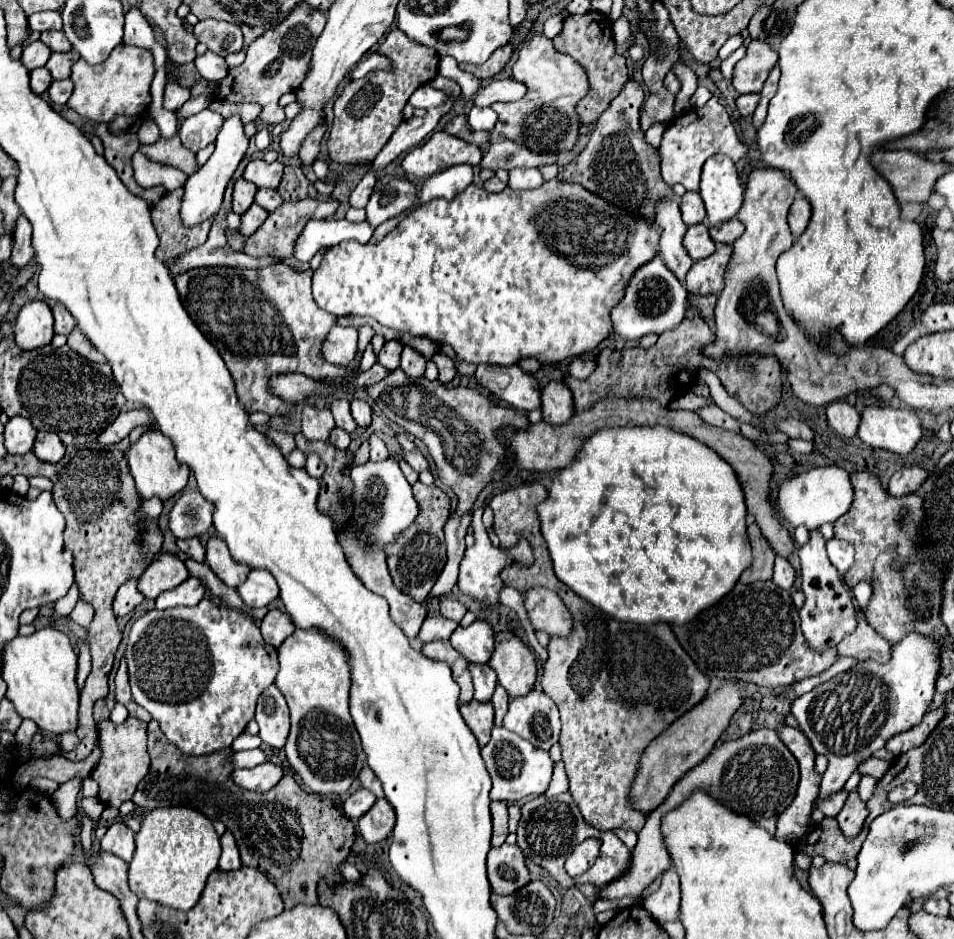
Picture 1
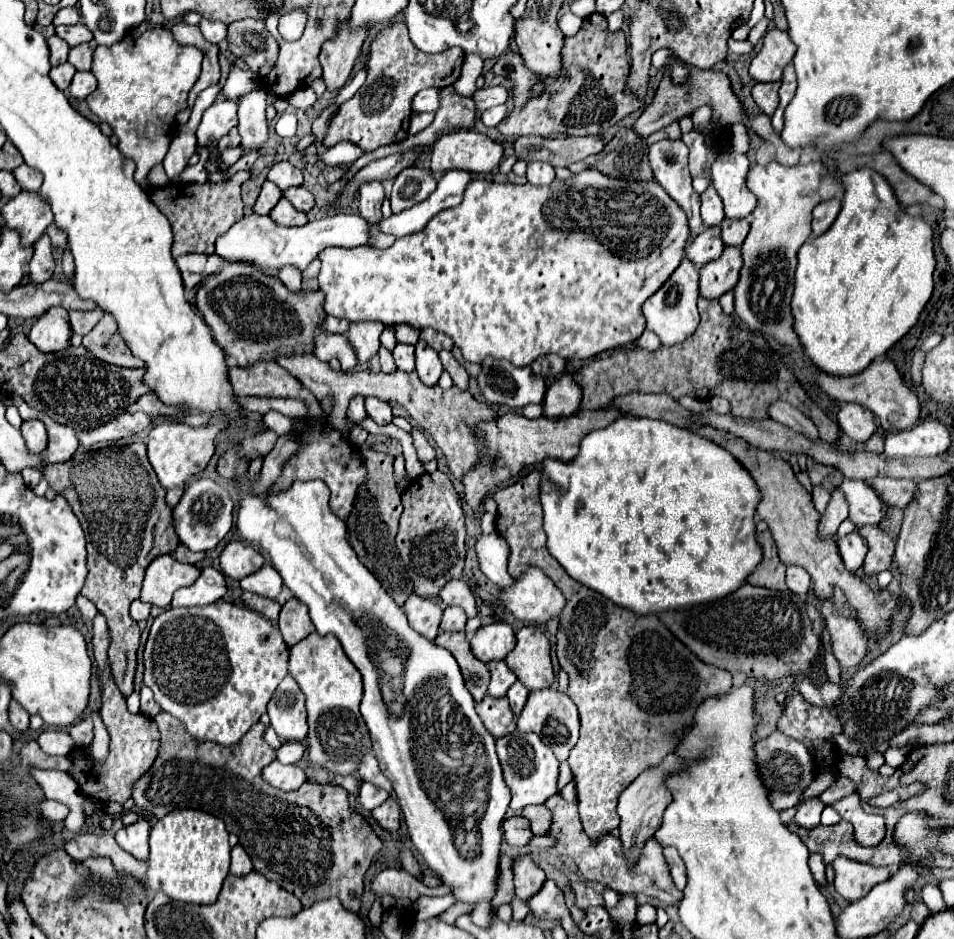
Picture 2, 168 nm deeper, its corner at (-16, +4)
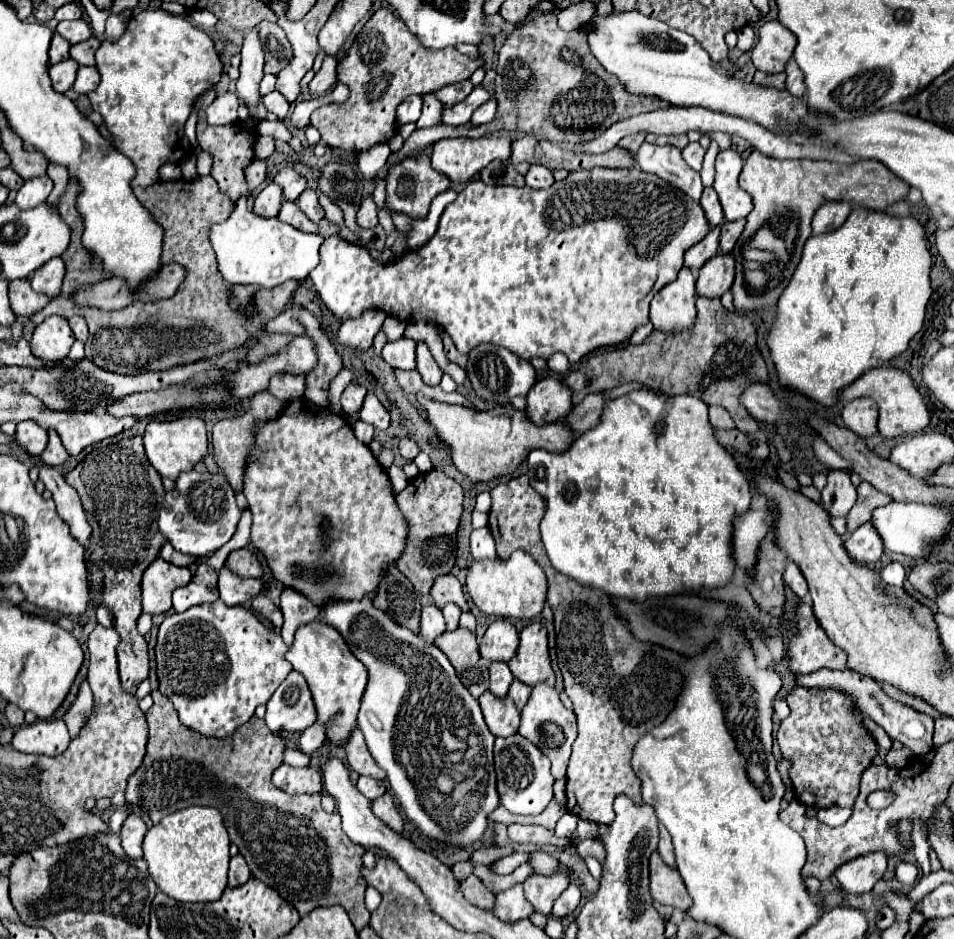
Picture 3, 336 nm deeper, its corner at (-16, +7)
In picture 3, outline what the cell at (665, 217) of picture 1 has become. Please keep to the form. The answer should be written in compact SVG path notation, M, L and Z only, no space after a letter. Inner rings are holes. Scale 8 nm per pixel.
M644 142L636 152L636 166L644 172L656 174L674 188L680 188L696 202L702 196L704 186L700 182L700 174L684 162L682 152L676 146L656 146Z

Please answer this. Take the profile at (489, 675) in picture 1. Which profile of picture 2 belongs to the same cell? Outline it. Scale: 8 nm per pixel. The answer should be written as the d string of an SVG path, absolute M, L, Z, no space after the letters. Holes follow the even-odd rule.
M492 661L492 663L488 663L488 669L492 673L492 681L488 685L488 693L492 697L504 697L506 691L516 681L516 675L506 667L504 661Z

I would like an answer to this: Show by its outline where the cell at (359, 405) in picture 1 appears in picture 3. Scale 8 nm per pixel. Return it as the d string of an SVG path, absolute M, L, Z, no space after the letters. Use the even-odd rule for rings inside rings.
M372 392L366 394L364 406L358 412L358 416L360 416L360 420L372 424L378 430L386 430L390 426L390 414L388 414L388 410L384 410L382 402Z

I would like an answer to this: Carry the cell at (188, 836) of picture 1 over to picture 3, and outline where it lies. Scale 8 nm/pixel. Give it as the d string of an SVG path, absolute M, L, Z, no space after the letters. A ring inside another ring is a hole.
M190 806L168 814L144 836L144 860L158 890L180 902L214 902L226 888L230 838L216 808Z

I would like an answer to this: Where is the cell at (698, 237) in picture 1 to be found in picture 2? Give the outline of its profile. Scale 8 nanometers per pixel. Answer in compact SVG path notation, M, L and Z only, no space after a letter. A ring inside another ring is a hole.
M708 227L684 249L684 257L688 257L696 267L702 267L718 259L722 249L724 243L720 241L720 227Z

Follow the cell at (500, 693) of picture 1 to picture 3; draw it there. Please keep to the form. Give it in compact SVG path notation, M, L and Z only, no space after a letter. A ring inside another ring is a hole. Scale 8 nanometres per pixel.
M514 680L514 682L512 682L512 686L510 686L508 696L514 700L516 708L518 708L518 710L522 710L522 708L524 708L524 704L526 704L526 700L528 700L528 696L530 696L530 692L532 692L532 688L530 688L528 684L522 684L520 680Z

